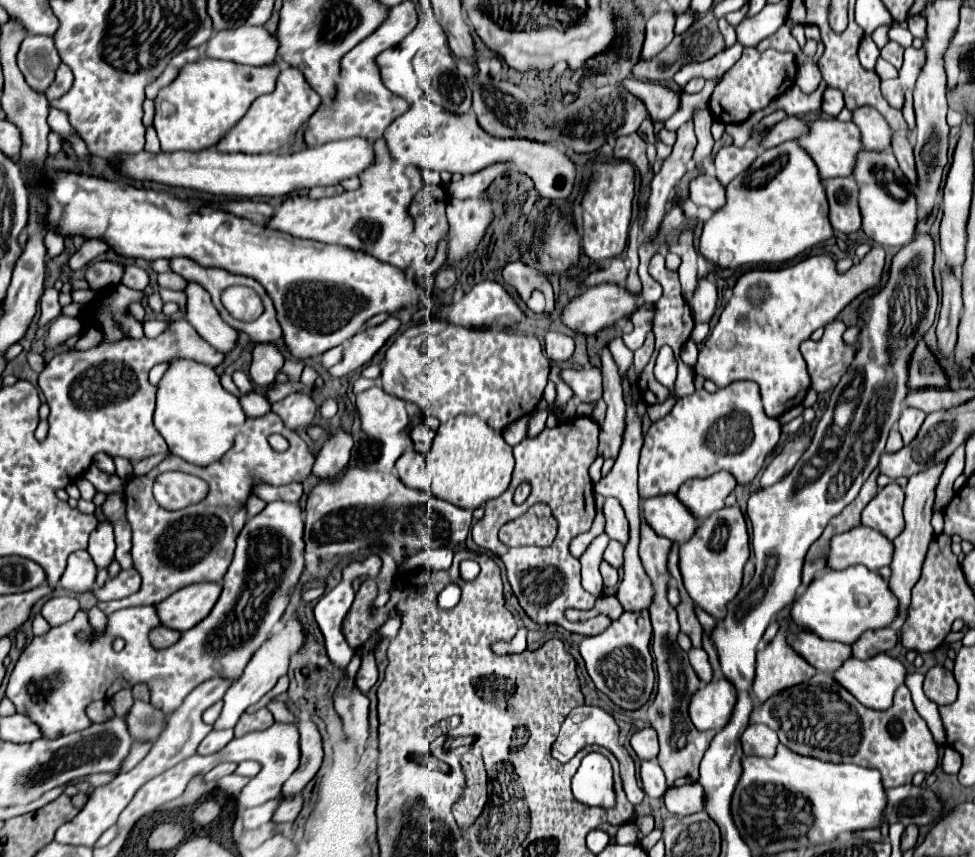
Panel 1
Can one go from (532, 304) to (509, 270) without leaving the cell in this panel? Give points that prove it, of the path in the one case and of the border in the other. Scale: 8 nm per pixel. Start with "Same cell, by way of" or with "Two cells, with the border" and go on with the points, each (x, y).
Two cells, with the border (526, 302), (530, 298), (530, 295), (532, 295), (532, 291), (536, 291), (536, 289), (542, 291), (546, 298), (545, 315)

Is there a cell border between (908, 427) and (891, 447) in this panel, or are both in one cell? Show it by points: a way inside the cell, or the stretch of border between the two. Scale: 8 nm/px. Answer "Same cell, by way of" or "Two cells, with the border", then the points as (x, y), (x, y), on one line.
Two cells, with the border (896, 424), (898, 431), (902, 436), (902, 441), (904, 442), (905, 446)

